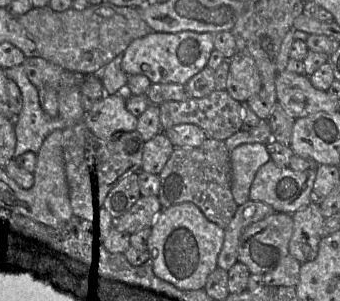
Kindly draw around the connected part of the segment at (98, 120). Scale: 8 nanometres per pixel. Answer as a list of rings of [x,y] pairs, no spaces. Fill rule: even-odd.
[[[126,93],[104,95],[85,114],[84,122],[98,138],[109,139],[115,133],[136,130],[138,117],[126,108]]]

